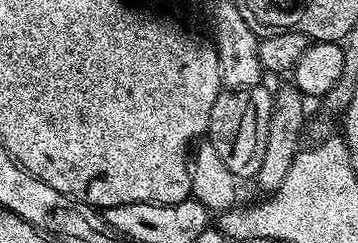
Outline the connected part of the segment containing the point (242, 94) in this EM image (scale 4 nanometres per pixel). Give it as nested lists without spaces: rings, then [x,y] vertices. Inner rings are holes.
[[[260,83],[257,85],[251,85],[247,89],[229,89],[224,88],[217,95],[217,99],[213,103],[213,107],[211,108],[211,118],[209,119],[209,123],[207,124],[207,133],[209,134],[209,144],[213,147],[217,147],[217,155],[221,155],[221,160],[225,162],[225,167],[229,167],[229,171],[233,171],[233,175],[237,179],[244,179],[243,177],[247,177],[247,179],[254,178],[255,172],[261,167],[261,158],[265,156],[265,139],[269,139],[269,119],[271,118],[271,108],[273,107],[273,93],[269,88],[268,90],[265,87],[266,84]]]

